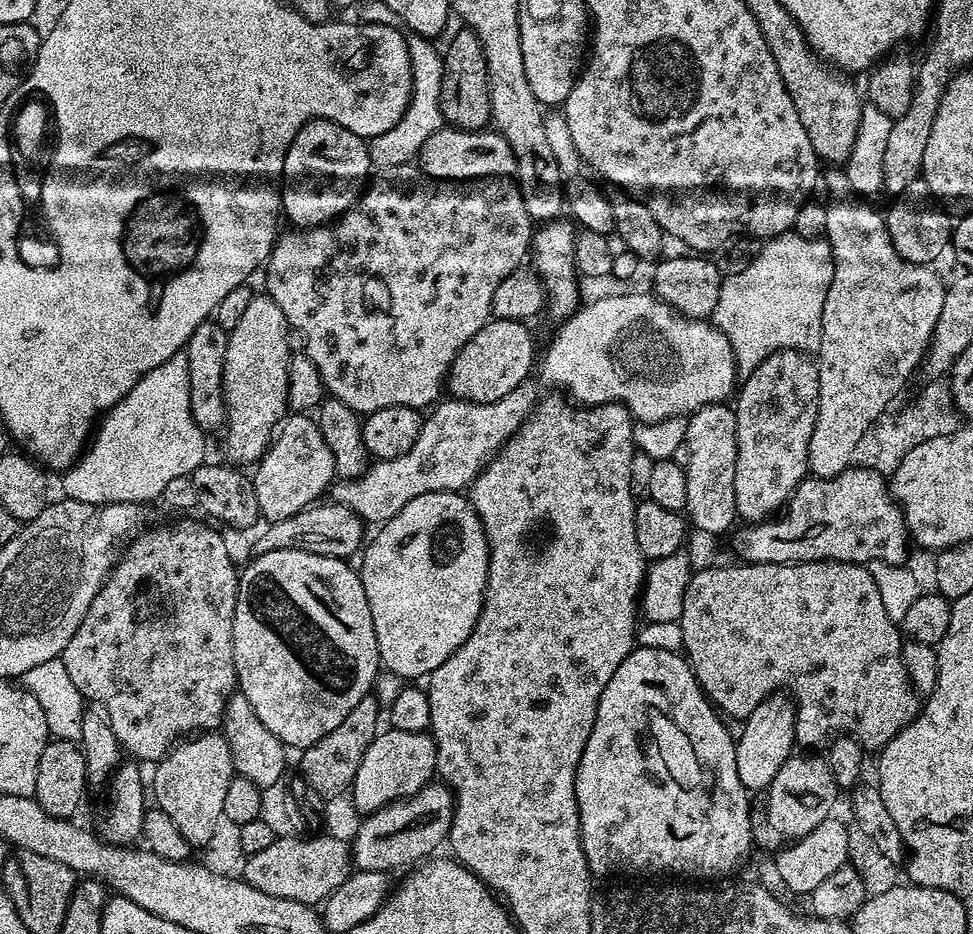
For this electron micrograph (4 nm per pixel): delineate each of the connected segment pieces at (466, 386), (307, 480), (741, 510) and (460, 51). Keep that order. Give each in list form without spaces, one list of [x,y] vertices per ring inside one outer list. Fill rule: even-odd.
[[[489,319],[488,323],[482,326],[482,330],[478,330],[478,334],[474,334],[474,338],[466,342],[458,358],[454,358],[452,371],[449,372],[446,381],[447,391],[457,400],[469,400],[481,404],[482,402],[498,402],[506,398],[506,394],[519,388],[529,379],[528,375],[531,372],[533,375],[534,365],[538,360],[538,350],[536,354],[536,348],[532,345],[532,332],[528,328],[531,327],[523,320]]]
[[[308,414],[285,415],[251,477],[254,494],[258,494],[260,515],[265,521],[290,518],[317,503],[323,497],[320,495],[331,489],[337,475],[334,454],[330,454],[330,446],[326,446],[326,438],[322,438],[322,430],[315,419]]]
[[[782,350],[768,356],[743,377],[735,393],[736,414],[736,473],[734,474],[734,498],[736,515],[744,522],[767,520],[779,513],[794,494],[794,490],[809,475],[808,447],[810,434],[814,434],[814,422],[818,418],[818,370],[817,361],[807,352]]]
[[[460,26],[460,29],[452,36],[452,41],[442,52],[444,58],[444,77],[442,78],[442,94],[440,95],[440,109],[444,111],[445,121],[453,128],[465,128],[468,132],[479,132],[489,127],[492,118],[490,106],[490,82],[486,70],[486,54],[482,50],[482,42],[478,34],[474,34],[471,28]]]

